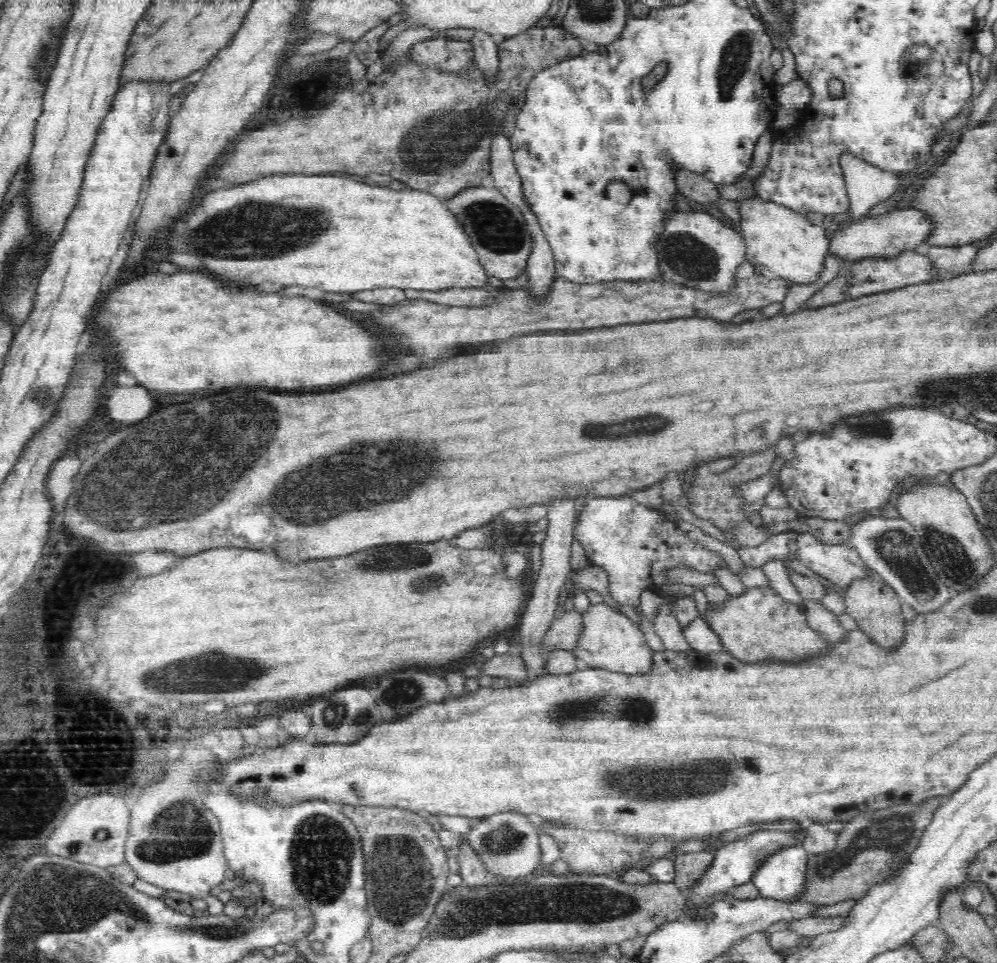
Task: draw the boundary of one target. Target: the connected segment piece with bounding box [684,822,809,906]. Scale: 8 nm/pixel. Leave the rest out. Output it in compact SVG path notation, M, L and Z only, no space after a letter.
M809 822L799 825L798 828L792 830L767 830L760 829L750 834L746 833L742 838L730 841L724 844L720 850L716 852L716 860L710 868L710 872L698 886L694 886L692 890L684 891L688 894L690 901L695 902L699 906L703 906L709 900L717 897L721 890L730 888L735 884L744 884L752 881L753 876L758 874L760 866L770 858L784 850L784 848L792 848L792 846L802 846L804 840L808 838Z

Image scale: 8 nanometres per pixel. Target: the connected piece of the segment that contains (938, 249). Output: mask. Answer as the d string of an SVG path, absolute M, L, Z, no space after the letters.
M974 244L962 248L934 245L925 248L924 255L930 266L930 281L942 281L970 272L972 268L976 268L975 259L978 252Z

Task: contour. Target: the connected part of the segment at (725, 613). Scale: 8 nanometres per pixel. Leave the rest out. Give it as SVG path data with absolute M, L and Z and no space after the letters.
M748 588L742 596L732 596L720 613L708 611L711 628L720 634L731 656L744 663L774 663L774 665L804 665L826 657L835 648L820 632L808 626L798 605L786 601L772 590Z

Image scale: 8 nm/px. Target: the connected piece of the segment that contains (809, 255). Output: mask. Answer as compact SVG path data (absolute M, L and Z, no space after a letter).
M747 201L740 204L741 235L746 245L746 261L751 265L764 264L765 272L771 277L782 279L793 284L816 284L822 278L822 272L826 266L826 260L830 257L830 244L832 239L826 236L822 226L810 224L806 216L796 214L789 209L765 201Z

